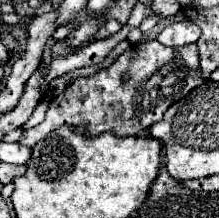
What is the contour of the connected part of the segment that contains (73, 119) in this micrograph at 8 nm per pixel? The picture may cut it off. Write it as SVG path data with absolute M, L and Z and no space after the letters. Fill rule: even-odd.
M145 41L139 45L131 45L125 53L121 53L115 63L109 69L101 69L95 77L95 93L87 93L87 107L93 109L79 109L79 79L87 79L87 77L77 77L61 95L53 97L49 103L49 111L47 117L41 125L23 131L19 143L25 147L33 147L39 139L45 139L49 131L53 131L55 127L61 125L73 125L73 127L83 127L87 131L87 135L101 135L107 131L113 131L115 135L137 135L139 131L151 127L153 123L161 121L165 111L179 99L183 99L189 91L193 91L199 83L203 83L203 77L199 73L199 53L197 53L197 45L183 45L183 47L165 47L159 41ZM123 73L131 73L131 79L127 83L123 83Z

